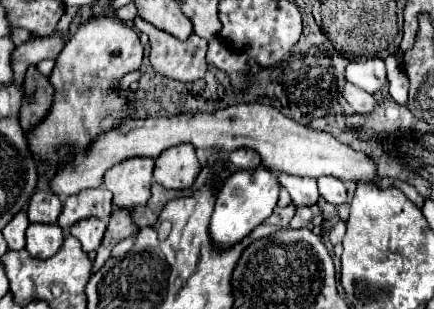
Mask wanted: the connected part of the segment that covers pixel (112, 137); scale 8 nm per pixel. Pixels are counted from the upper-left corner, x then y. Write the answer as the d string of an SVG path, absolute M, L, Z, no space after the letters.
M238 103L216 113L182 113L174 117L148 117L126 121L120 127L112 129L104 137L98 137L90 147L90 153L80 153L76 159L50 181L52 191L58 197L68 197L80 193L82 189L94 189L102 185L104 173L132 157L156 159L164 149L192 143L196 149L212 149L232 153L236 149L252 149L260 155L262 165L276 173L290 173L300 177L322 177L332 175L342 181L378 181L376 165L370 157L360 151L354 151L348 145L342 145L330 133L314 131L306 125L300 125L286 115L282 115L272 105L262 103Z

